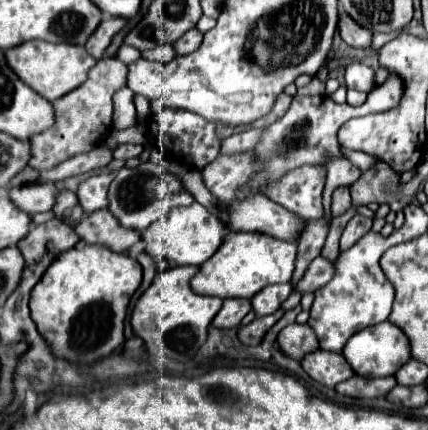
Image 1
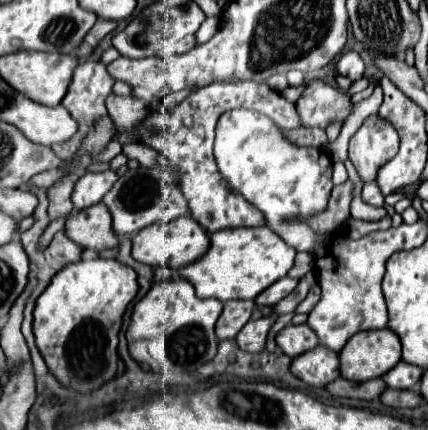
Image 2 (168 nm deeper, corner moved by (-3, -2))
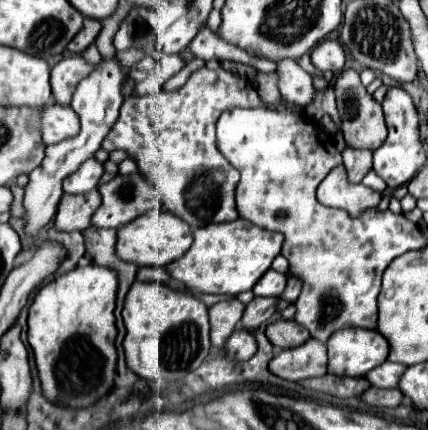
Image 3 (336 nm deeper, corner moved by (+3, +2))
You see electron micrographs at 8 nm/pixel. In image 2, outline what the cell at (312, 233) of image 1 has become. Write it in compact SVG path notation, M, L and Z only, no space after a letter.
M344 182L342 186L334 186L328 208L310 220L310 226L314 228L314 232L328 234L334 228L342 226L344 220L350 216L350 200L352 200L352 184L350 182Z

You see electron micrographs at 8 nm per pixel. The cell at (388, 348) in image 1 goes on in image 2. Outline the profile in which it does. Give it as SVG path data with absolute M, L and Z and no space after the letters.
M390 328L366 330L340 350L340 372L352 382L366 382L384 376L400 360L400 338Z

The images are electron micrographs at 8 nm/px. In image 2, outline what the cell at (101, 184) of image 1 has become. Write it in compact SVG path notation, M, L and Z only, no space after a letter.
M112 170L106 172L86 172L74 186L72 192L72 202L74 202L74 210L84 210L90 208L94 204L98 204L106 192L110 192L110 188L114 186L114 182L118 180L118 174Z

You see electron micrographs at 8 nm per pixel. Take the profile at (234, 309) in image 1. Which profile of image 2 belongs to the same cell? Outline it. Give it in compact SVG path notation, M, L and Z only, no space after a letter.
M230 300L224 304L224 312L216 324L216 336L220 340L234 338L242 326L250 320L254 310L254 300Z

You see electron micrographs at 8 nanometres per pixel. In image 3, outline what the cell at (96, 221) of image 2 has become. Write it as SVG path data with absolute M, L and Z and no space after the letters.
M92 190L88 192L88 196L68 196L64 194L60 204L58 204L58 212L54 216L54 228L56 230L64 230L64 232L72 232L72 230L86 230L90 228L90 218L94 214L94 210L100 206L100 192Z

